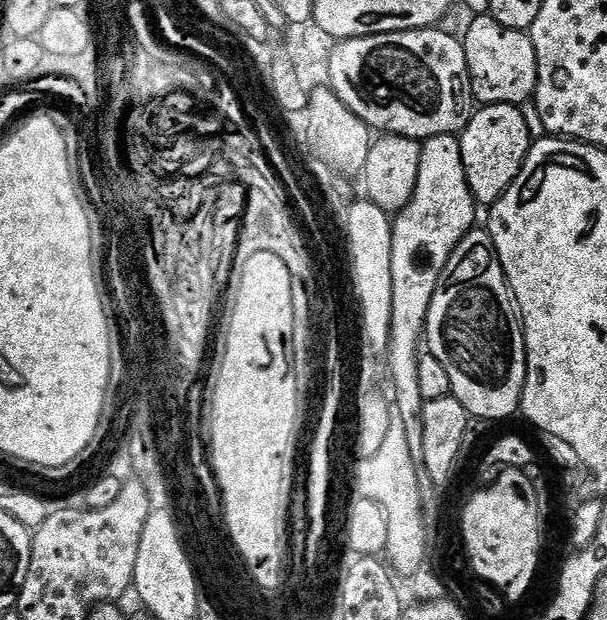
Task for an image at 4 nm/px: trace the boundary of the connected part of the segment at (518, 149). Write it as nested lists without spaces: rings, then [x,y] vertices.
[[[488,104],[480,107],[459,136],[461,158],[465,162],[465,178],[479,206],[498,202],[509,190],[513,178],[521,170],[533,143],[531,128],[523,117],[524,109],[513,104]]]

